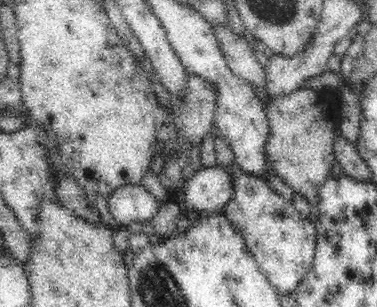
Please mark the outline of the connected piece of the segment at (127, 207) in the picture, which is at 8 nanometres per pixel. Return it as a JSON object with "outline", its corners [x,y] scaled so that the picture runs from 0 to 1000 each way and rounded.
{"outline":[[[324,603],[284,642],[286,687],[316,730],[332,736],[382,723],[422,694],[430,655],[416,655],[377,606]]]}

